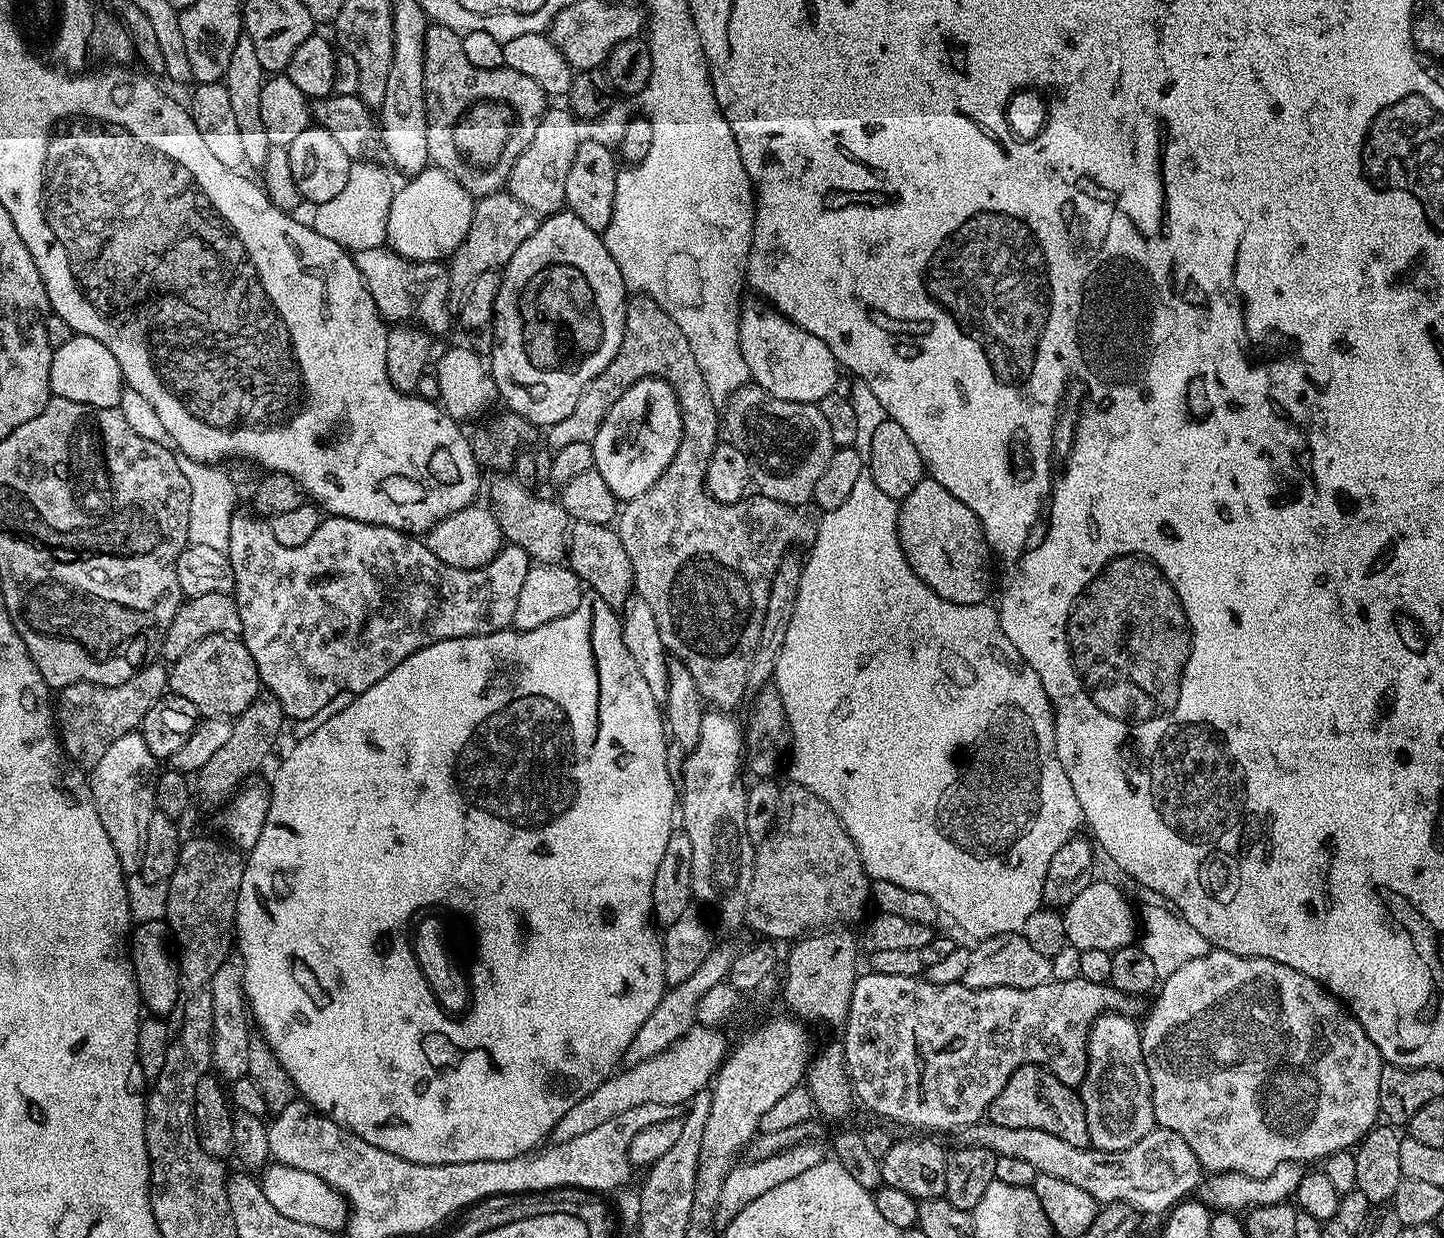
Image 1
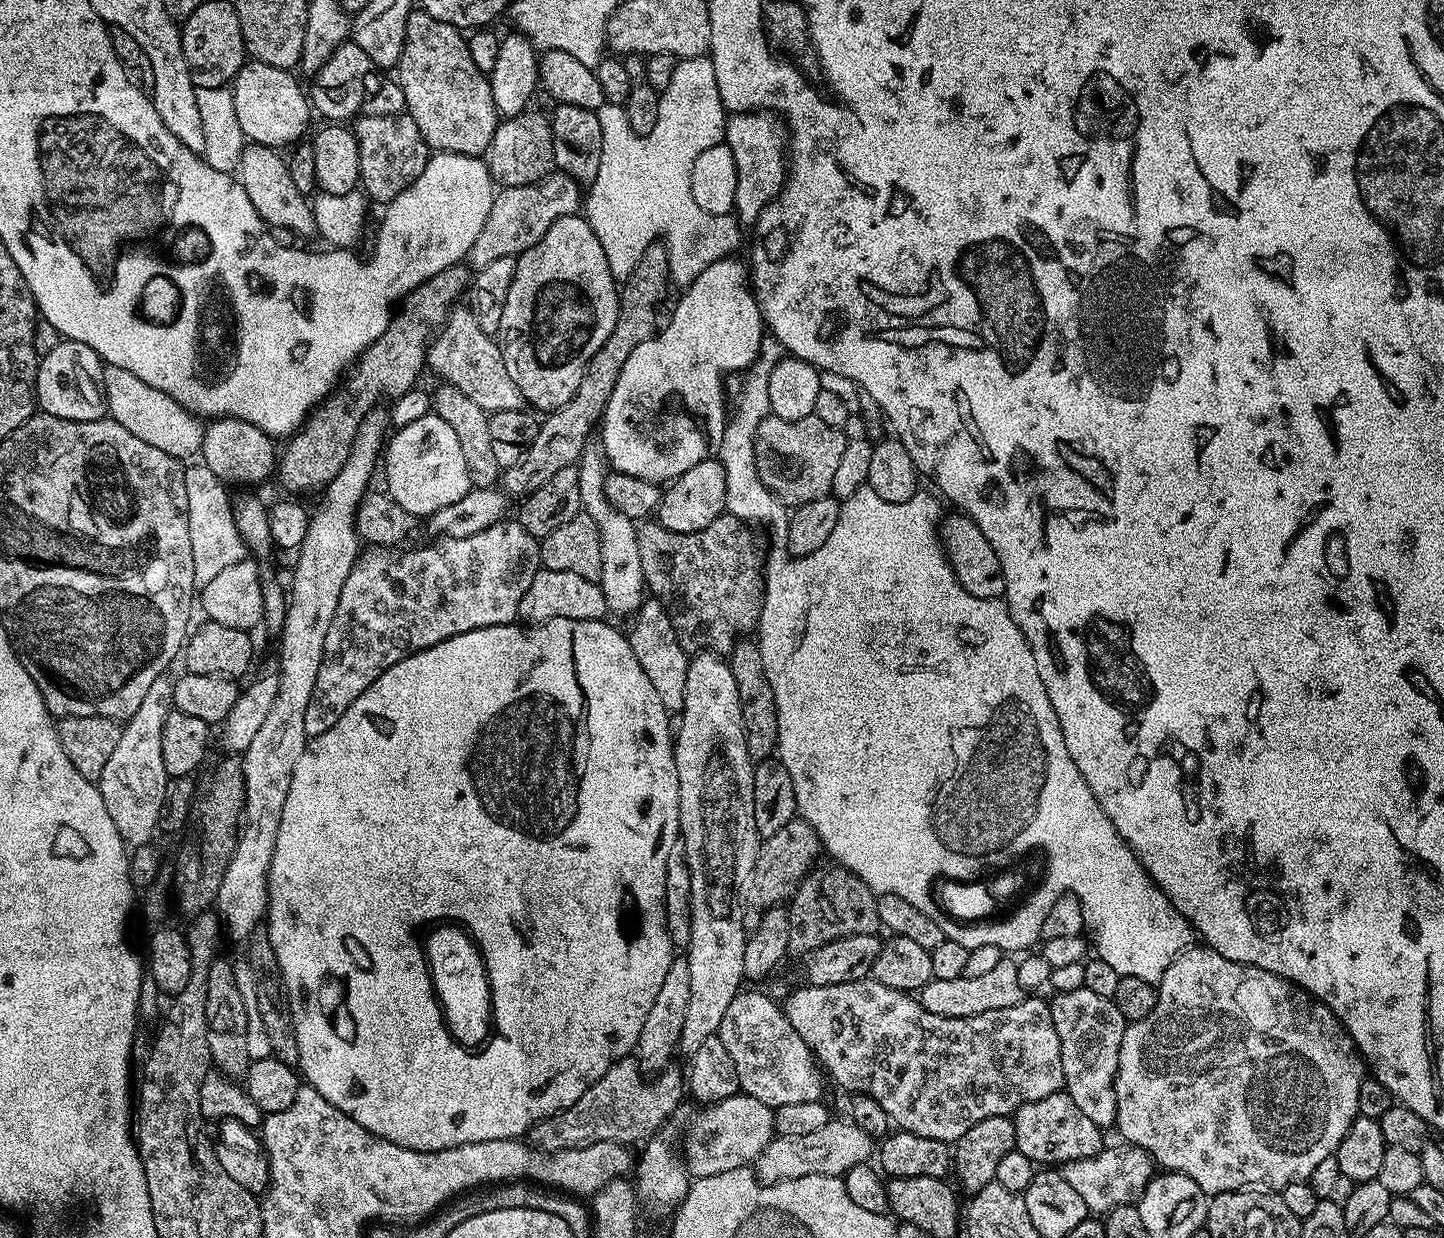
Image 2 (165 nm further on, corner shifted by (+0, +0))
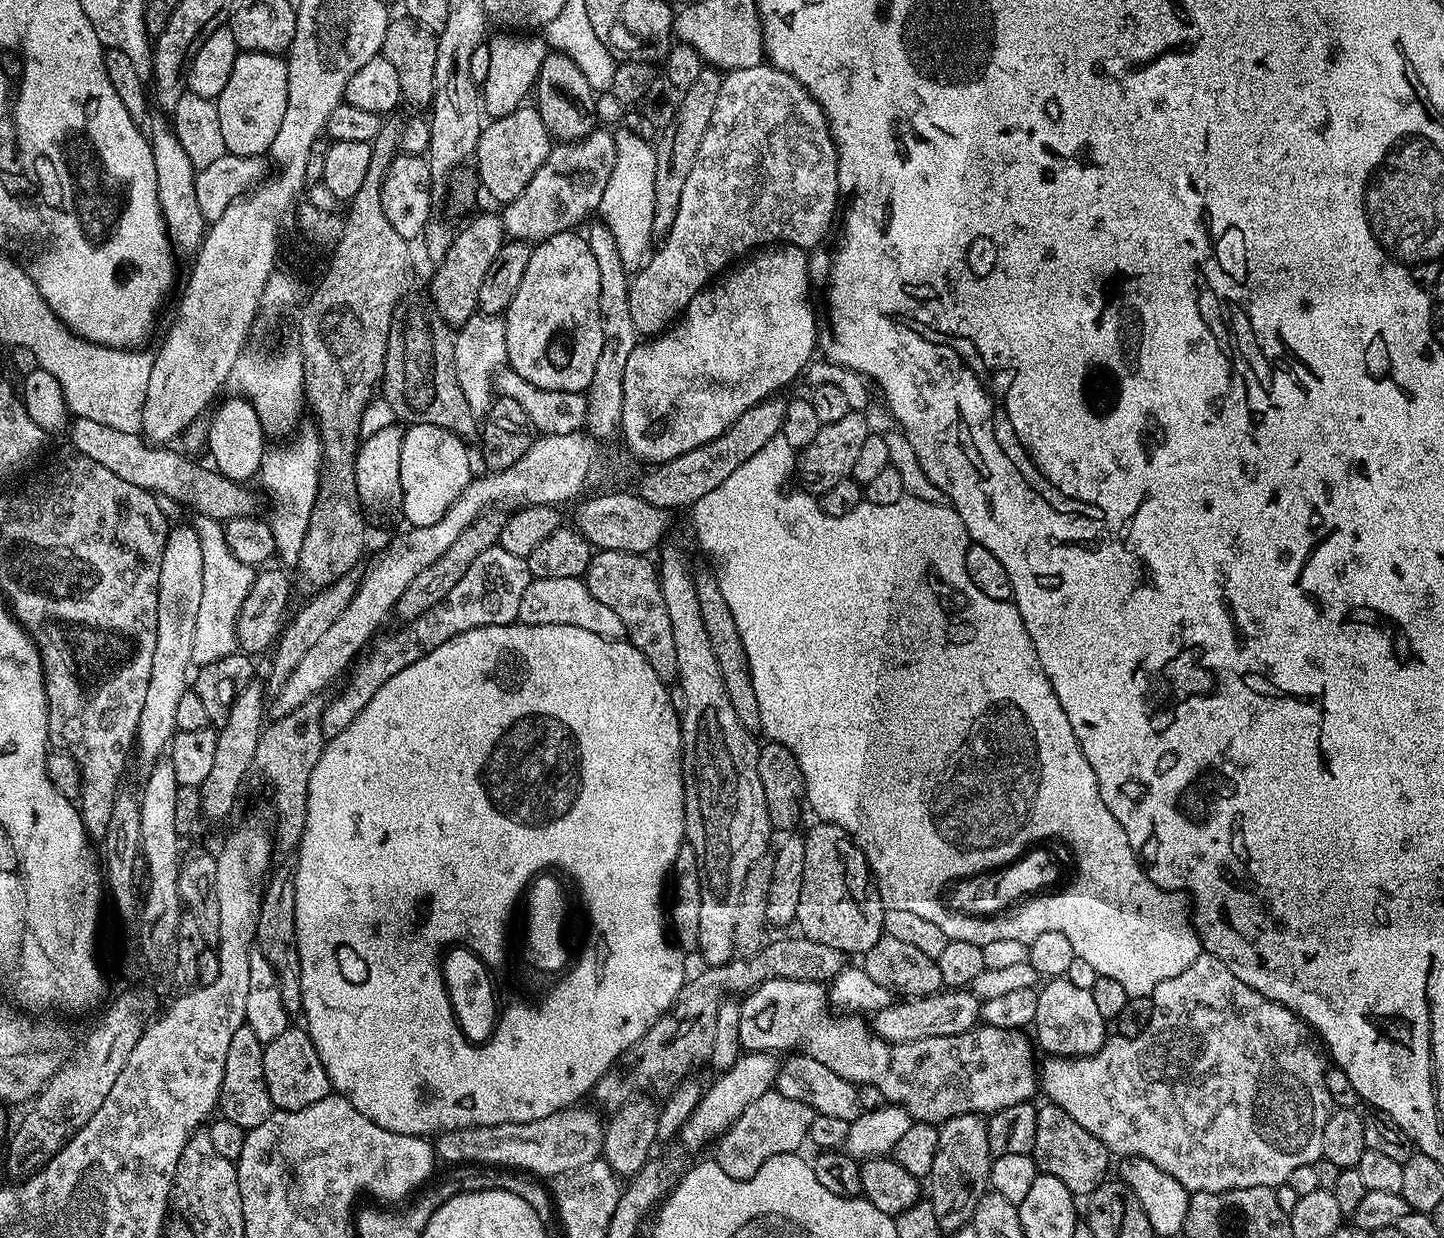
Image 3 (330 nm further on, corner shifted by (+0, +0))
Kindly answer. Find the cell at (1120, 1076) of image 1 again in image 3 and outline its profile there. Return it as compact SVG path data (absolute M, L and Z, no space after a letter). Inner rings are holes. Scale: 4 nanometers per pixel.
M1065 978L1049 979L1039 989L1034 1040L1039 1047L1041 1044L1045 1048L1045 1053L1065 1058L1092 1056L1108 1039L1108 1028L1109 1025L1098 1011L1098 1005L1094 1003L1091 991L1082 990Z

